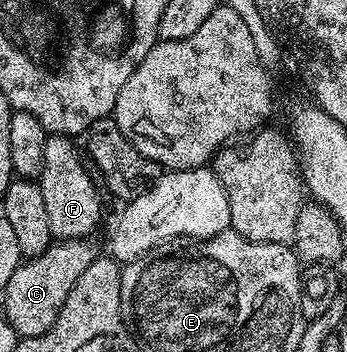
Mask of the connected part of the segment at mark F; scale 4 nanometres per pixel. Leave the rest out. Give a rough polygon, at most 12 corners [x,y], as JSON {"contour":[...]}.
{"contour":[[49,134],[39,183],[57,240],[84,240],[101,196],[74,137]]}

